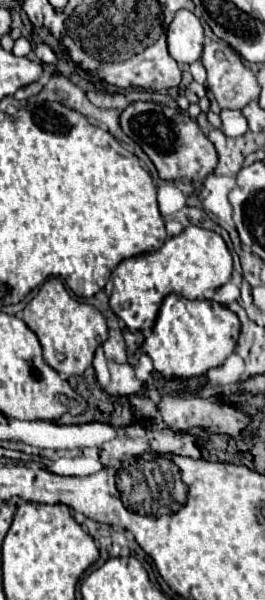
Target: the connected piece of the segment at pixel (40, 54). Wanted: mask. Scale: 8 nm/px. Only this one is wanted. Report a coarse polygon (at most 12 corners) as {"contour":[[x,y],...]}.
{"contour":[[37,44],[37,58],[55,64],[57,56],[47,44]]}

